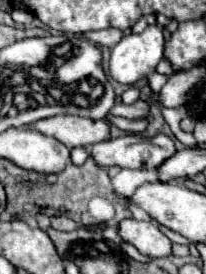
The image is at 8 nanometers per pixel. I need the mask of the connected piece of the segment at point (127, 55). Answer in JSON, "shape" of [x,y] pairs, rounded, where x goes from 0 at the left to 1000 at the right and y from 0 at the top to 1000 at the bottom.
{"shape":[[[714,91],[694,120],[607,128],[539,179],[539,215],[529,215],[529,266],[539,266],[539,281],[558,296],[597,303],[597,310],[646,310],[646,303],[704,288],[714,274],[752,266],[762,230],[791,215],[791,164],[801,164],[801,135],[791,135],[791,113],[762,91]]]}

